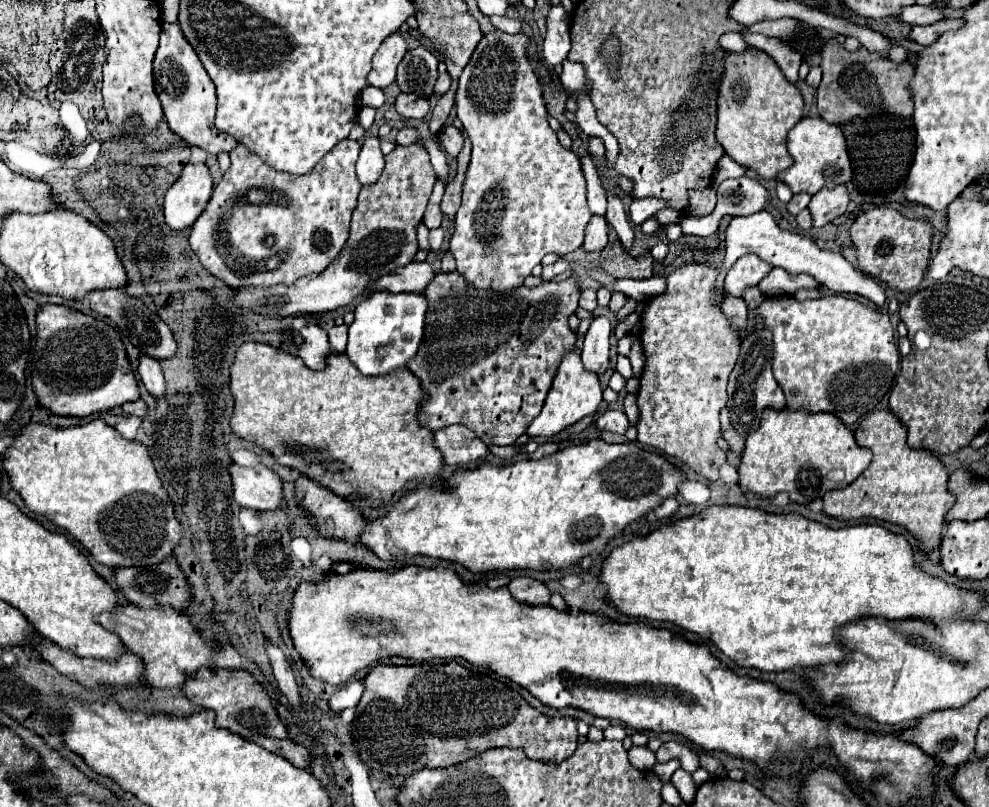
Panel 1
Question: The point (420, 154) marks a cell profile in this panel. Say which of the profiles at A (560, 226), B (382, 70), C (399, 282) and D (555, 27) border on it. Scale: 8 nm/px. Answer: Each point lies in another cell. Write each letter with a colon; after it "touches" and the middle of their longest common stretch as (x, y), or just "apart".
A: apart
B: apart
C: touches (390, 273)
D: apart

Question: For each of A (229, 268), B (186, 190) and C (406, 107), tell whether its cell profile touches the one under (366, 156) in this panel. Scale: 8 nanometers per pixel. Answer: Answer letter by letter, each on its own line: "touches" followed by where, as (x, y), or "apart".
A: touches (355, 167)
B: apart
C: apart

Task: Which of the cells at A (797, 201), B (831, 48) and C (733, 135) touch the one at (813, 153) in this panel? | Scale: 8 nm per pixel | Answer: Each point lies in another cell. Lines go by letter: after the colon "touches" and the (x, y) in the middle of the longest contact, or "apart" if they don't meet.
A: touches (803, 192)
B: touches (827, 120)
C: touches (787, 148)

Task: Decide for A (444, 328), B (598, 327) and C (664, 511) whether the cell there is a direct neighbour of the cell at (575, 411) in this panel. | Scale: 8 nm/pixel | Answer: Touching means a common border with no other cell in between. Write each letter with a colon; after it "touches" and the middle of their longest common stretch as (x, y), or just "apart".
A: touches (549, 388)
B: touches (586, 367)
C: apart

